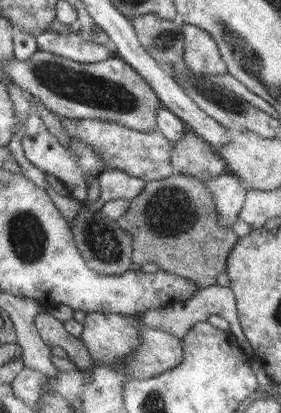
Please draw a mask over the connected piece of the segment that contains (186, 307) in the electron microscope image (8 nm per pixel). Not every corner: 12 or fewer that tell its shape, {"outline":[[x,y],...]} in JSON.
{"outline":[[210,285],[192,298],[148,309],[144,324],[180,342],[196,322],[212,314],[242,338],[236,299],[230,287]]}

